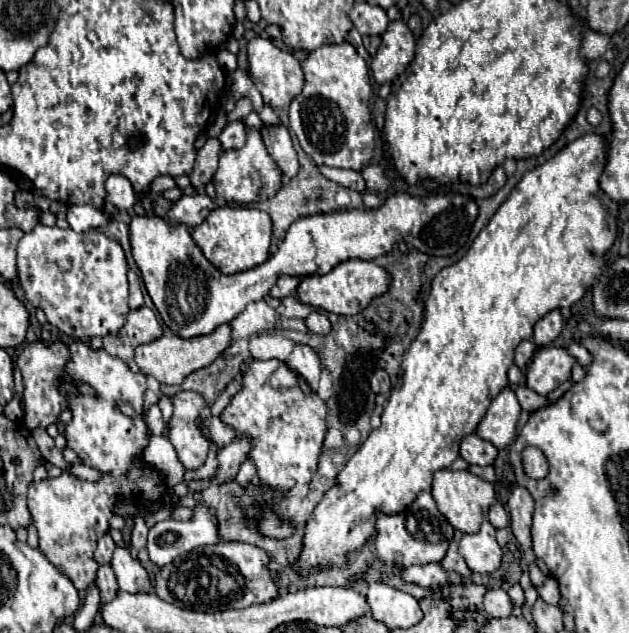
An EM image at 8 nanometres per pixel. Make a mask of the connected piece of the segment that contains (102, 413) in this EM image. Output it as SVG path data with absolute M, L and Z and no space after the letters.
M74 342L70 348L70 362L66 364L66 372L70 378L90 384L96 394L94 396L70 396L72 420L66 426L68 448L72 448L86 466L94 466L104 472L106 478L100 482L86 482L74 478L72 474L60 474L56 478L44 478L40 482L32 482L28 490L28 508L32 514L32 524L40 536L40 550L74 582L74 586L84 592L94 584L96 578L96 560L92 556L96 548L96 540L100 534L108 532L108 520L112 518L112 508L118 500L130 498L138 500L156 500L164 492L162 476L152 470L148 464L140 464L138 456L148 444L148 432L144 416L128 418L116 410L116 402L130 402L134 408L144 406L146 380L142 372L132 372L120 358L106 354L104 350L92 350L84 342Z

